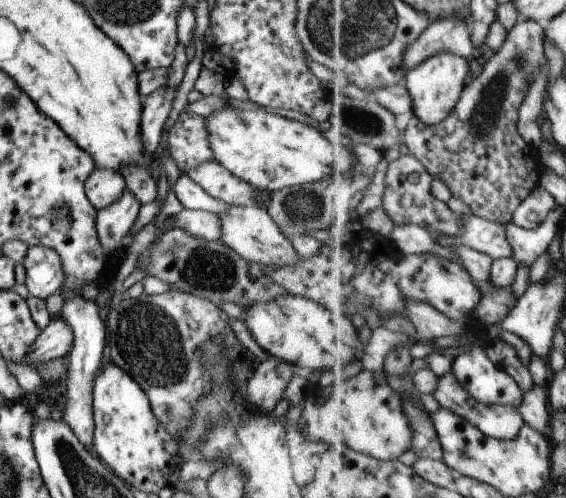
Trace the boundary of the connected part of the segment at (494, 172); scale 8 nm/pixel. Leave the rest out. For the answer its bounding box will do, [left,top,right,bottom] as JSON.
[406,19,548,225]

